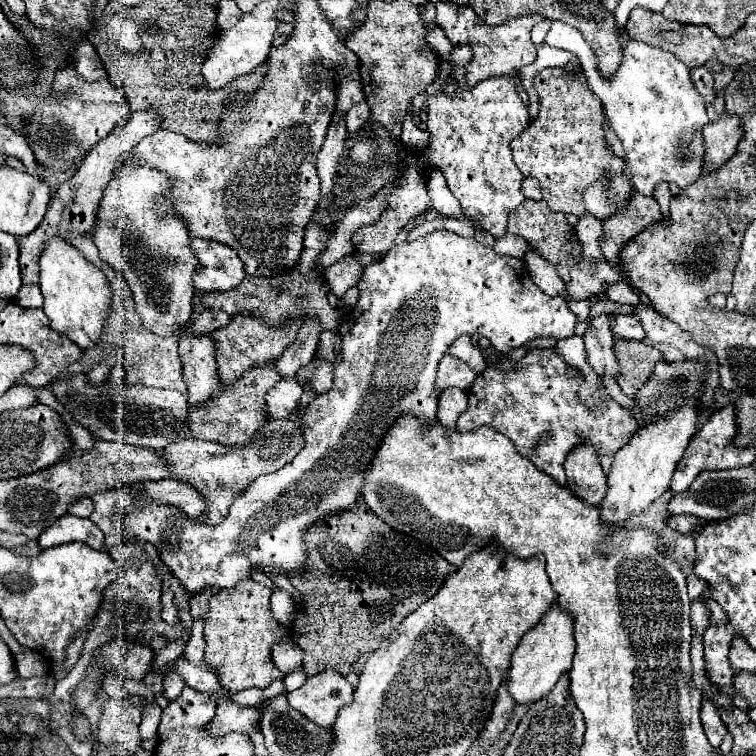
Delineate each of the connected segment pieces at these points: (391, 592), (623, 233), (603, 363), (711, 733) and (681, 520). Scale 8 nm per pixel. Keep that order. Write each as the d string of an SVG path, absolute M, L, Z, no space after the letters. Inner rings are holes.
M362 497L350 511L328 515L324 519L324 525L330 531L312 531L310 525L310 529L304 535L304 573L288 577L302 599L300 609L296 609L296 621L292 625L292 629L298 629L298 635L290 637L304 651L302 665L308 675L316 675L324 669L348 673L362 655L374 653L408 613L416 611L424 601L434 597L448 573L456 571L454 565L446 563L446 559L442 559L428 545L420 543L410 535L398 533L390 525L386 525L378 515L374 515L366 507Z
M638 191L632 193L630 203L620 209L622 213L616 213L614 217L608 217L602 221L604 237L600 239L602 255L608 263L612 263L618 269L618 249L626 245L632 237L636 237L642 229L652 225L654 221L660 221L662 213L654 197L646 197Z
M598 315L590 319L582 339L586 345L590 367L600 375L608 375L616 379L618 363L614 357L614 337L610 333L610 317Z
M704 701L704 703L702 703L700 719L702 719L704 733L706 733L706 737L708 737L708 743L710 743L712 747L718 747L728 731L726 731L726 725L724 725L722 719L718 717L718 711L714 709L714 705L712 705L710 701Z
M672 515L672 517L668 517L666 525L680 531L682 535L688 535L700 525L700 519L696 519L694 515Z

